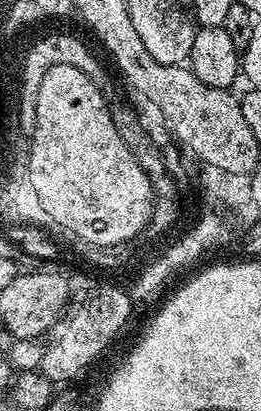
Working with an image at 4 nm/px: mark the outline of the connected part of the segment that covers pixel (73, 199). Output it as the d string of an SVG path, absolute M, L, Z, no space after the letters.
M70 65L51 67L51 71L41 77L39 85L41 118L33 144L33 185L36 193L41 193L41 201L45 201L45 209L49 209L61 225L69 225L69 229L85 233L85 237L92 241L120 240L125 246L125 237L140 238L148 230L149 220L153 217L153 185L123 143L119 131L115 131L109 105L99 87L83 75L79 67Z

